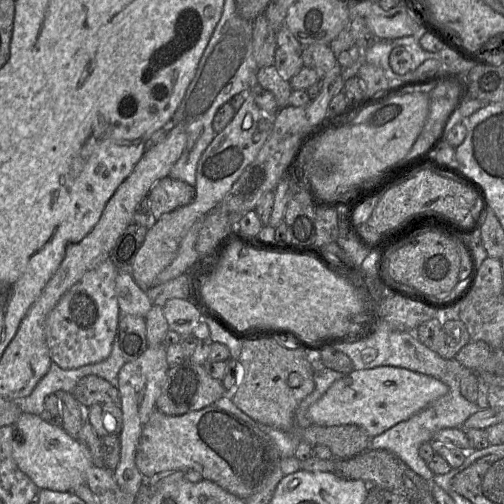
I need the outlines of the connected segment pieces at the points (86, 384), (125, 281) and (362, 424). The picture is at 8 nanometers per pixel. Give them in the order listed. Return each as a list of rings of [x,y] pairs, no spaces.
[[[96,375],[81,378],[73,394],[79,403],[88,408],[96,403],[112,403],[120,406],[120,393],[117,387]]]
[[[119,272],[115,281],[115,291],[120,313],[145,318],[153,306],[146,290],[137,285],[130,272]]]
[[[380,366],[353,370],[335,381],[327,392],[309,407],[307,414],[314,425],[356,425],[365,430],[370,437],[375,437],[410,419],[448,391],[448,386],[442,381],[406,368]]]

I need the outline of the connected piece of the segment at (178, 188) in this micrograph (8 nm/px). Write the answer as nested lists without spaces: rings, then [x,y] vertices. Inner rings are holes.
[[[166,176],[158,180],[150,189],[148,199],[151,214],[155,220],[159,219],[164,213],[169,213],[181,206],[191,203],[195,198],[195,187],[188,183]]]

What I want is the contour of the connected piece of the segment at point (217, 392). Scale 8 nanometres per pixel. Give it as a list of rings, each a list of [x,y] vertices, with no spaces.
[[[185,359],[169,367],[156,409],[166,415],[183,415],[214,405],[226,394],[222,381],[212,378],[203,365]]]

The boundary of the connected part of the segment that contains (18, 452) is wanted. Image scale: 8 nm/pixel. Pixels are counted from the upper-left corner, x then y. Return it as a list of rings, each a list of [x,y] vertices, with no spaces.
[[[22,413],[14,424],[18,432],[18,439],[14,437],[13,458],[19,469],[25,473],[41,489],[58,492],[73,492],[78,486],[86,484],[87,471],[94,466],[93,459],[88,450],[76,439],[71,437],[63,427],[51,425],[44,421],[40,415]]]

